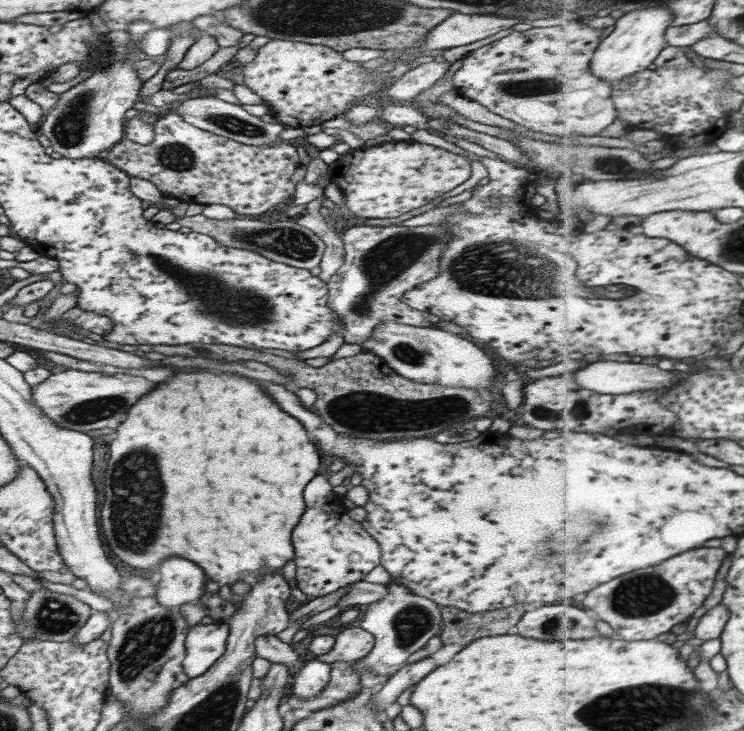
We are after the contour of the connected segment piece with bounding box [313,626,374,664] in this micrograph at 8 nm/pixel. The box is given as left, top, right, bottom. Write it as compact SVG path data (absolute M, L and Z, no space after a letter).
M349 627L334 636L334 643L329 652L315 655L313 659L330 664L330 662L355 662L363 658L373 648L374 638L362 628Z

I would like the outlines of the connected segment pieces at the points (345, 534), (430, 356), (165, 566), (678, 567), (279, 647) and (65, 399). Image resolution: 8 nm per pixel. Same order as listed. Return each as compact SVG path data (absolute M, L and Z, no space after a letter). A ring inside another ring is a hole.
M316 474L313 480L309 480L309 484L303 490L305 512L291 532L296 587L308 598L313 599L361 581L371 569L379 565L380 560L379 545L363 530L359 522L351 520L347 513L343 516L327 516L331 514L331 510L325 508L335 504L331 500L323 500L328 479L325 475Z
M395 322L381 323L373 328L372 335L360 344L362 352L371 352L373 356L381 358L389 368L393 369L401 378L420 382L421 384L436 384L436 386L455 388L473 388L487 393L487 389L493 384L493 362L489 356L483 354L473 342L463 340L458 335L435 328L417 328Z
M169 556L159 564L156 591L153 597L164 607L195 602L203 593L205 574L191 560Z
M699 548L693 552L685 552L668 558L661 564L630 572L603 586L599 585L599 588L587 594L583 604L595 610L601 616L601 620L609 622L623 636L623 640L653 640L659 634L670 633L673 626L677 626L679 622L686 622L703 606L703 602L715 588L715 578L727 556L725 548Z
M272 634L256 636L254 653L257 658L265 658L270 663L285 663L288 669L298 669L302 663L290 645L283 643Z
M66 369L60 373L51 372L42 383L30 387L30 393L32 401L47 416L47 419L51 420L51 423L57 427L85 433L103 428L115 430L125 418L123 412L127 412L129 404L133 404L139 396L143 396L151 388L153 388L153 382L143 380L139 376ZM123 396L125 396L125 402L123 402ZM123 404L125 404L125 410L123 410Z

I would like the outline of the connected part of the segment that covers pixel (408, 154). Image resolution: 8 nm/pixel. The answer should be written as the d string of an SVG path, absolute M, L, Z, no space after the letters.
M390 141L350 149L329 165L329 182L345 196L345 206L355 217L395 218L419 208L469 178L469 160L443 148L417 141Z

